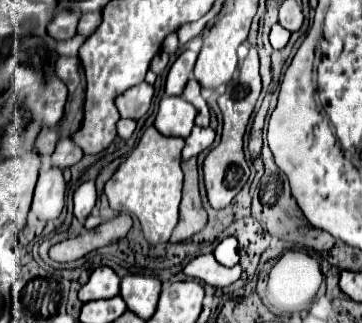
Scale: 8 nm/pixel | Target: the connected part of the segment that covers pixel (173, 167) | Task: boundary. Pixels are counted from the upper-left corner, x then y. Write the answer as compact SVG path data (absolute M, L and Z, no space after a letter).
M153 125L145 129L137 147L131 155L119 165L113 177L105 183L105 195L111 209L119 213L133 213L139 217L143 235L149 243L167 243L171 231L179 221L179 203L181 203L181 149L185 139L181 137L163 137Z

